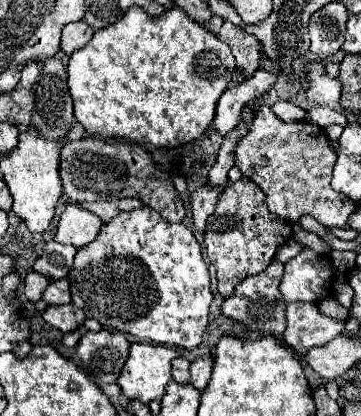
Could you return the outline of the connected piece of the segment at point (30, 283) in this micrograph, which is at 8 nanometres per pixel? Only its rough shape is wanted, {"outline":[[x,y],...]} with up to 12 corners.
{"outline":[[37,272],[25,278],[23,294],[27,300],[41,300],[43,290],[49,286],[49,278]]}

